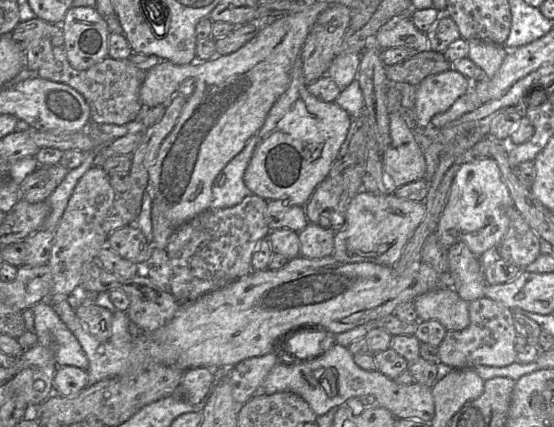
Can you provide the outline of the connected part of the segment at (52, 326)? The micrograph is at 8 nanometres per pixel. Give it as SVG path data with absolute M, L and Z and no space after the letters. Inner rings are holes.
M41 301L32 309L37 343L47 348L53 348L57 366L74 366L87 370L89 363L82 346L50 304Z

